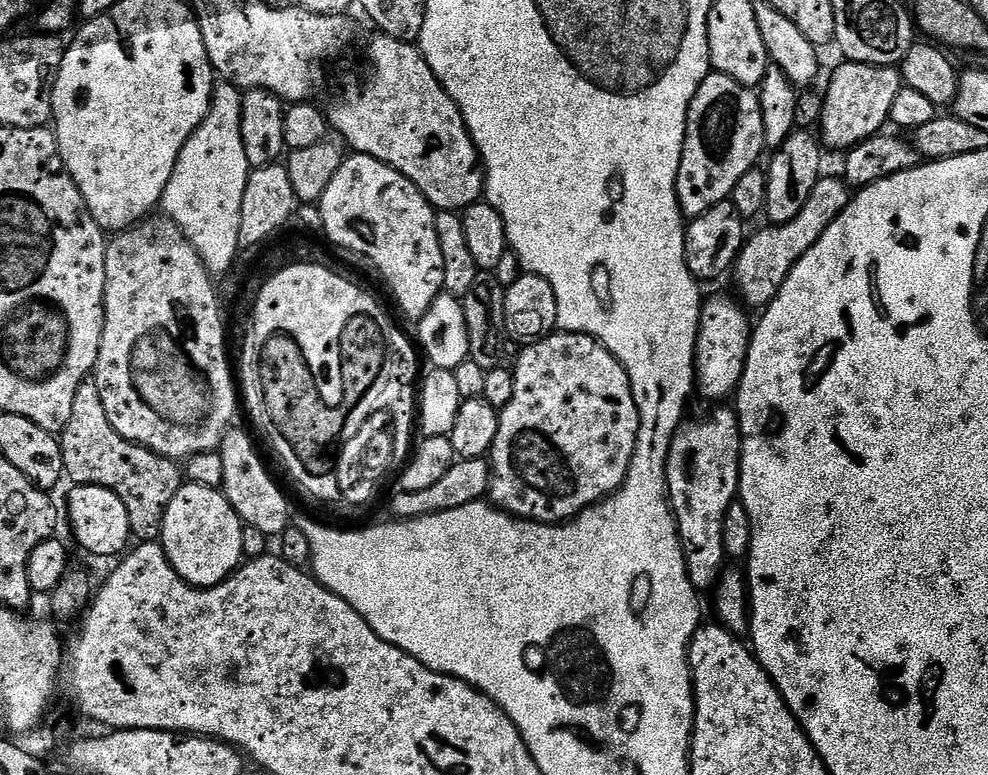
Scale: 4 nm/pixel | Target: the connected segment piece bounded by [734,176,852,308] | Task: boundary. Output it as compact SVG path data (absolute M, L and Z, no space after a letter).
M828 176L823 177L795 218L789 219L780 227L766 228L745 241L734 265L734 277L736 276L741 299L749 307L764 308L771 304L797 263L816 247L827 229L849 207L852 196L848 191L849 187L843 181L840 183Z

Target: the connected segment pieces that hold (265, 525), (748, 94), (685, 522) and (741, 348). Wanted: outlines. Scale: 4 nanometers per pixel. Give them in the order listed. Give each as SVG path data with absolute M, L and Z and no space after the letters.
M229 431L218 449L222 458L224 497L230 501L233 510L247 527L258 530L263 536L275 538L288 528L288 500L283 490L276 485L275 478L268 473L267 466L260 461L251 438L244 432L236 431Z
M709 71L688 111L688 132L676 179L680 210L695 218L725 203L766 152L763 110L759 95L726 74Z
M728 406L717 407L720 409L705 420L689 419L677 432L668 455L670 503L684 545L688 576L698 590L715 589L725 571L724 525L740 487L740 421L731 407L724 407Z
M716 296L712 301L705 303L702 308L702 316L700 322L700 337L696 340L696 384L698 392L705 396L708 400L720 400L716 402L724 402L724 400L733 395L740 386L740 380L745 375L745 368L749 359L749 348L753 344L754 328L750 323L748 325L748 316L745 305L739 299L731 300L728 296Z

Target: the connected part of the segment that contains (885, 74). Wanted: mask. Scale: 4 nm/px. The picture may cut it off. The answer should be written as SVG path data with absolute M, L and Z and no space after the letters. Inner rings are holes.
M841 63L841 68L828 84L828 97L820 112L820 128L824 131L823 143L832 148L852 150L869 141L892 119L894 98L902 87L902 76L895 67L875 64Z

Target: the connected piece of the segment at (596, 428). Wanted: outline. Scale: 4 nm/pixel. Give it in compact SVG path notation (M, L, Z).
M557 331L555 334L529 343L521 347L520 357L514 367L514 383L512 385L512 401L500 412L500 429L496 435L496 443L492 445L490 453L491 463L494 465L494 492L502 499L508 500L502 504L503 511L522 520L535 520L538 524L563 524L571 522L580 515L620 491L624 479L632 465L636 453L636 439L640 429L640 411L636 405L636 396L632 392L632 383L626 374L623 364L619 364L614 354L610 354L604 346L593 336L583 336L577 332Z

